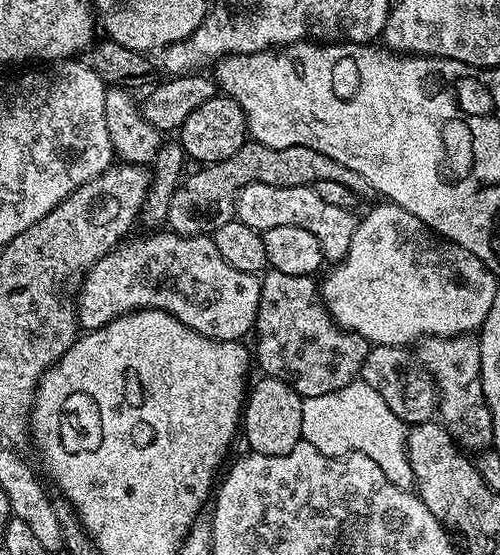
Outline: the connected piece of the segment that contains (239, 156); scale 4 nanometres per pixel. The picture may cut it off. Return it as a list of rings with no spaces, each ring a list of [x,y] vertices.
[[[246,140],[243,148],[235,152],[235,156],[227,156],[222,162],[211,162],[197,168],[189,178],[182,179],[170,200],[166,225],[172,233],[181,235],[212,235],[218,226],[234,221],[237,193],[252,182],[259,184],[275,184],[283,188],[296,186],[313,186],[319,180],[336,180],[351,188],[358,199],[374,197],[371,184],[359,172],[339,164],[339,160],[331,160],[331,156],[323,156],[323,152],[315,152],[315,148],[267,148],[267,144],[259,144]]]

